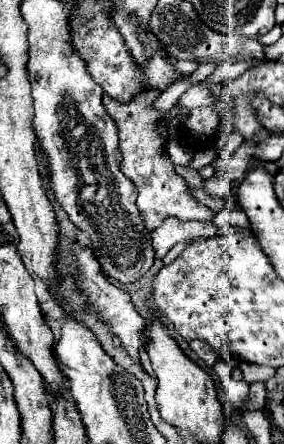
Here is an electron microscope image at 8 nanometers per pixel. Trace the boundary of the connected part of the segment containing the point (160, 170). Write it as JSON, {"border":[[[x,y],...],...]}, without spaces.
{"border":[[[141,90],[133,96],[131,102],[119,102],[107,94],[103,94],[103,104],[107,114],[117,124],[119,137],[119,154],[121,172],[135,184],[137,190],[137,208],[141,212],[143,224],[147,230],[155,230],[169,216],[179,220],[211,220],[213,210],[199,204],[187,190],[185,180],[175,172],[175,166],[167,154],[167,126],[161,128],[159,122],[167,112],[161,112],[153,106],[153,102],[161,96],[159,90]]]}

